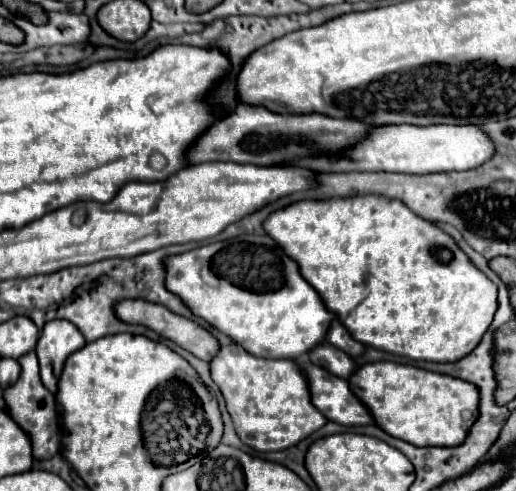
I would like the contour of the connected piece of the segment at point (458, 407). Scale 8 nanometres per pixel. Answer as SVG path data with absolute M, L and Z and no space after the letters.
M392 361L364 363L350 375L348 383L382 431L416 447L460 445L478 419L478 389L474 385L414 365Z

